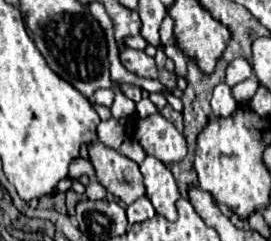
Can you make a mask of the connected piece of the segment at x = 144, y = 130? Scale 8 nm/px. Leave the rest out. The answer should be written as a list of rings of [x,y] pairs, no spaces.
[[[162,114],[140,118],[134,130],[134,138],[140,142],[146,154],[156,156],[164,164],[180,162],[186,156],[184,136]]]

